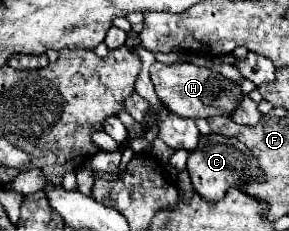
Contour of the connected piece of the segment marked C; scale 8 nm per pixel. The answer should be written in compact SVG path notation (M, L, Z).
M219 134L199 138L199 146L189 154L187 170L195 192L207 200L221 200L229 188L241 188L249 180L259 180L263 174L255 154L245 144Z

